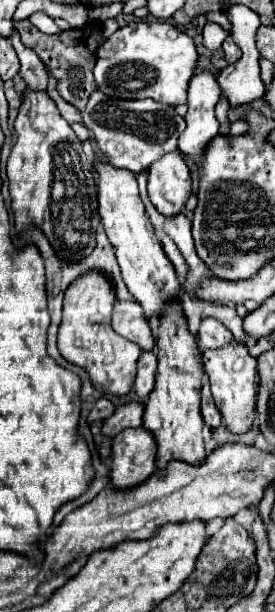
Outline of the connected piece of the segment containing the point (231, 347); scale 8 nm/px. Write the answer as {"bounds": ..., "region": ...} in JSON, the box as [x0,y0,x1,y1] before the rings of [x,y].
{"bounds":[203,341,257,433],"region":[[[231,341],[227,347],[211,349],[203,353],[205,371],[211,381],[211,393],[215,399],[217,409],[223,415],[223,423],[231,433],[245,433],[253,427],[255,421],[255,373],[257,373],[257,359],[249,353],[249,349],[239,343]]]}

